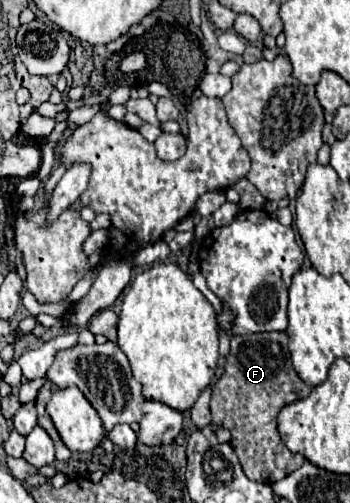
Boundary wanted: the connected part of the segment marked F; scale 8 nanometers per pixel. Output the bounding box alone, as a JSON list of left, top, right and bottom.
[210,332,312,484]

